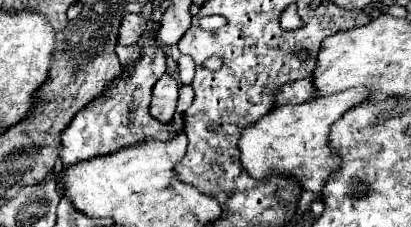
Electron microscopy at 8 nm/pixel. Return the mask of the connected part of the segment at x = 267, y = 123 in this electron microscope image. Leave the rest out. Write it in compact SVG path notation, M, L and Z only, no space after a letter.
M348 88L344 92L338 92L338 94L330 94L330 96L318 96L318 98L312 98L308 102L302 102L302 104L284 104L284 106L274 106L264 118L260 118L260 122L256 122L254 126L242 130L242 136L240 136L240 142L238 142L238 148L242 152L242 164L244 168L248 170L248 174L254 174L254 178L266 178L270 172L278 172L278 174L288 174L288 176L294 176L302 188L306 190L312 190L312 192L320 192L326 184L326 180L330 178L330 174L338 172L340 170L340 154L334 154L332 148L330 148L330 126L350 108L366 102L368 98L372 96L370 90L366 88Z

